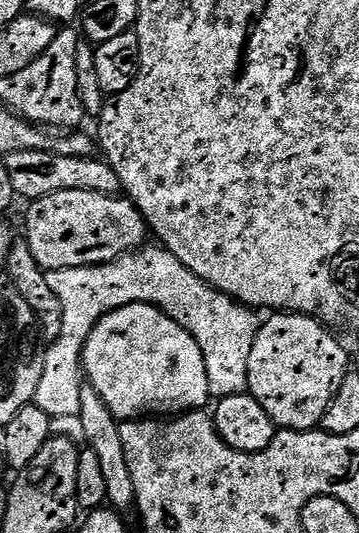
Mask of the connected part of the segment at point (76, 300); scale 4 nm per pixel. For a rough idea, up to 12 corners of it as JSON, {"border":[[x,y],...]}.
{"border":[[165,247],[45,272],[62,306],[32,406],[79,413],[85,342],[132,303],[195,337],[214,400],[248,392],[258,312]]}

